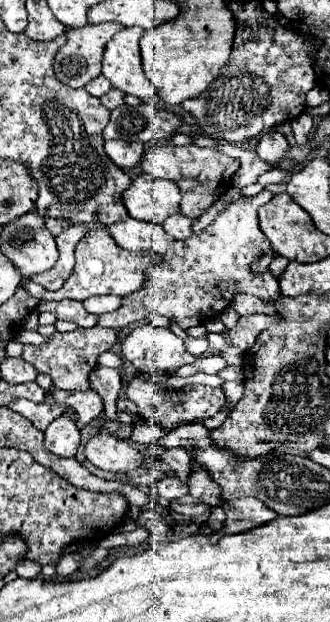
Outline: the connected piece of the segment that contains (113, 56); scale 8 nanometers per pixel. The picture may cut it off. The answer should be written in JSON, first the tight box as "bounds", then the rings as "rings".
{"bounds":[102,27,156,99],"rings":[[[124,27],[112,37],[104,51],[102,75],[112,83],[112,87],[140,99],[150,99],[156,95],[156,87],[144,73],[140,53],[142,33],[144,29]]]}

